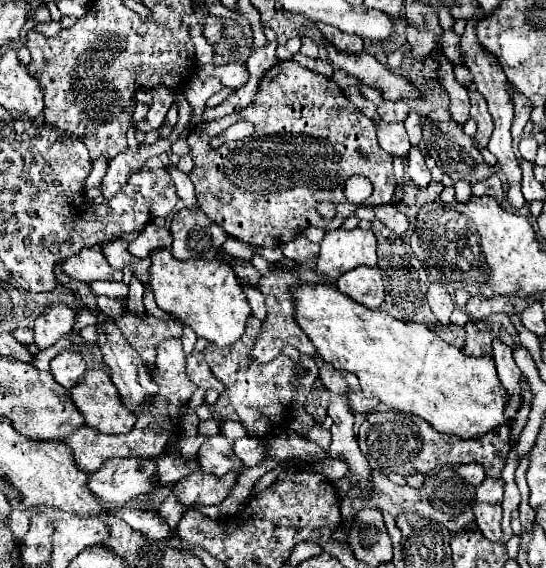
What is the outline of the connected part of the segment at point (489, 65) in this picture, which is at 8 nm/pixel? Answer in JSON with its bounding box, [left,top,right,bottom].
[460,20,524,208]

